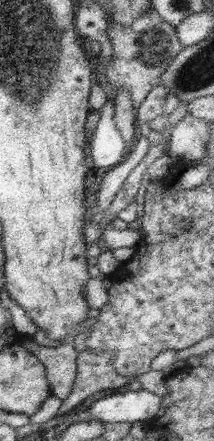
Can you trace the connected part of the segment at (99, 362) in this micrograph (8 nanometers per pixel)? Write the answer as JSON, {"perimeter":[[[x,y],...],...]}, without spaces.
{"perimeter":[[[88,349],[77,353],[76,377],[68,396],[61,401],[60,407],[54,414],[52,422],[62,413],[68,413],[74,409],[78,403],[82,403],[88,395],[96,391],[104,389],[119,391],[126,388],[129,380],[127,377],[118,375],[112,365],[112,357],[110,352],[94,354]]]}

